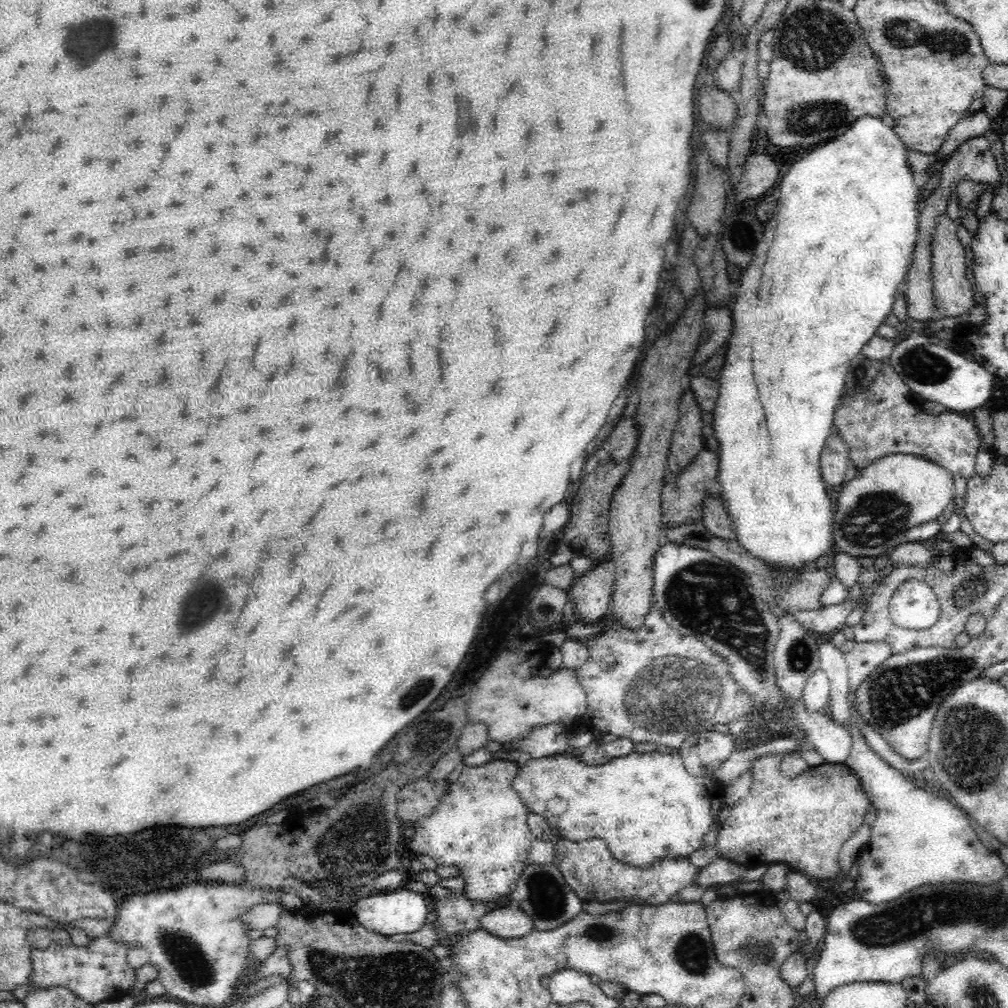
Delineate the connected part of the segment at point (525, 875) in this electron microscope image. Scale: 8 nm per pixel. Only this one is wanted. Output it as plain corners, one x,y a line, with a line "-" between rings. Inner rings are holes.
552,864
526,866
518,882
514,884
510,898
512,898
512,906
524,910
528,916
534,918
536,930
554,930
558,926
564,926
568,920
578,916
584,906
584,900
566,882
566,876

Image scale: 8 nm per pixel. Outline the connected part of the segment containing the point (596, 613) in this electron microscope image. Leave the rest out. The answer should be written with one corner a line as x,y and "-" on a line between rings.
604,562
594,564
586,576
578,578
570,592
570,600
576,604
578,620
582,624
594,624
600,622
602,616
608,614
608,608
612,606
612,588
616,584
616,564

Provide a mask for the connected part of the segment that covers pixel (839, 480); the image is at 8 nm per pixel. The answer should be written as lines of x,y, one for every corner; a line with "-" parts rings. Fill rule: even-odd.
830,436
822,448
822,476
828,488
842,488
844,486
844,474
850,464
850,448
842,440
842,436

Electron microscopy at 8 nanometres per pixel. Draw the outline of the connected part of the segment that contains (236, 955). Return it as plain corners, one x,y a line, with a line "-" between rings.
200,880
190,886
184,886
182,890
156,892
154,896
136,896
136,900
126,900
126,904
120,904
110,938
120,944
130,942
130,946
142,944
144,948
148,948
152,954
150,962
160,970
158,980
162,982
168,994
198,1006
218,1006
224,1002
228,1002
230,1006
230,1002
238,1000
238,996
232,992
238,992
242,980
236,976
250,976
250,972
256,972
254,960
248,952
252,940
246,938
248,928
244,924
248,922
244,922
244,914
260,906
264,902
262,896
268,896
270,892
274,890
264,890
264,886
250,890
216,880

